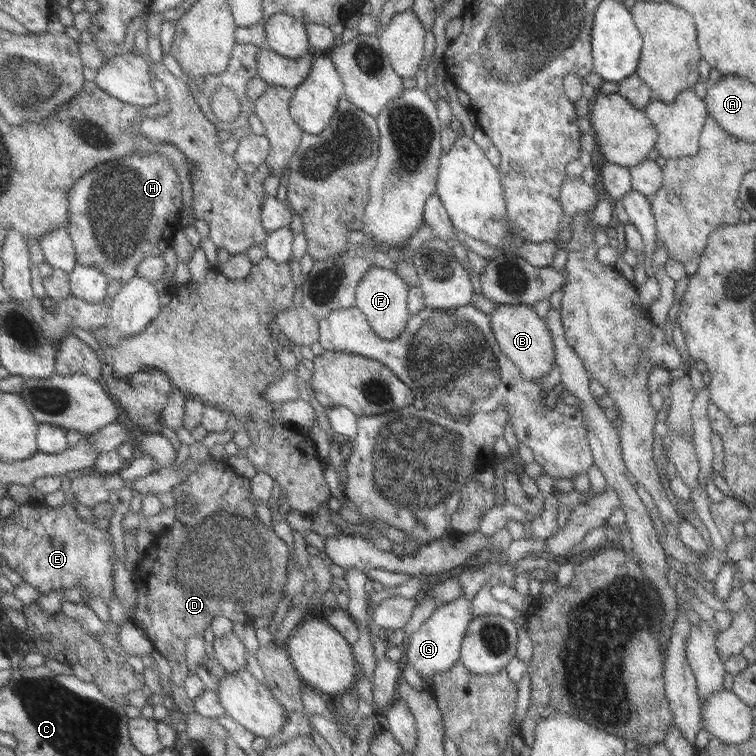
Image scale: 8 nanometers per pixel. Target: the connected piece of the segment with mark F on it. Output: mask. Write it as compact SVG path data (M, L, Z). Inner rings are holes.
M370 268L357 283L353 307L367 319L368 325L377 337L391 341L405 328L407 322L409 315L406 307L407 291L407 284L395 271Z

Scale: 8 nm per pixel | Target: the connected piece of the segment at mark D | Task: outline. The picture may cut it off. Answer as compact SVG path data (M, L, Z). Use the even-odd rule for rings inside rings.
M216 457L213 460L205 460L203 464L199 464L199 466L195 468L195 472L191 472L191 474L187 475L183 484L177 484L173 489L175 489L176 496L176 521L164 534L154 535L151 545L147 549L149 552L149 554L145 556L147 560L145 560L145 562L141 564L141 568L139 568L139 572L143 572L147 578L145 578L145 576L139 576L139 586L141 586L141 588L137 590L138 603L133 609L133 621L144 628L145 633L149 636L149 639L152 640L155 649L168 660L169 664L171 663L173 678L177 676L177 680L184 685L187 677L193 674L189 671L187 660L185 660L189 638L196 635L203 636L210 628L210 624L213 622L215 616L226 617L232 623L247 625L247 618L268 618L277 610L279 596L281 596L281 588L283 588L283 584L286 584L285 562L287 562L287 546L277 538L277 534L275 534L273 529L269 529L257 517L257 510L255 509L255 505L253 505L253 499L251 499L251 479L237 474L224 458L219 459ZM185 498L193 498L193 500L197 502L197 506L199 507L197 507L195 513L187 513L187 511L185 511L185 503L183 503L185 502Z

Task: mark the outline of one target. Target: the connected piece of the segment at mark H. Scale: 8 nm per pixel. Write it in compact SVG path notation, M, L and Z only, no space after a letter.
M133 154L120 160L113 160L112 162L105 162L97 166L91 173L85 174L83 178L79 178L73 189L69 192L69 221L67 221L67 228L71 240L74 242L78 264L83 266L95 266L107 274L109 281L118 280L121 284L137 277L138 267L141 262L149 256L161 256L165 248L172 246L172 241L177 231L180 231L181 226L181 207L183 207L183 192L181 192L181 182L177 175L176 163L168 157L168 155L160 156L160 154Z

